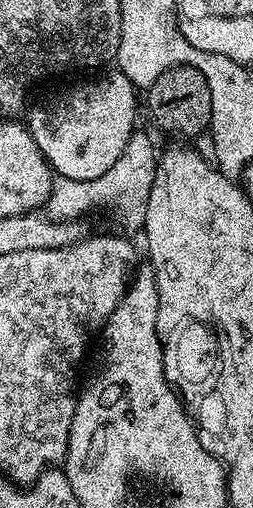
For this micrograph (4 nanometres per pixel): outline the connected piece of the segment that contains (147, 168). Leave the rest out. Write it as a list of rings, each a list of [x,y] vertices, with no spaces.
[[[134,132],[123,149],[122,156],[102,176],[94,180],[70,180],[57,177],[50,188],[46,203],[47,217],[58,222],[83,219],[83,214],[100,210],[103,206],[116,206],[116,218],[120,221],[122,236],[131,242],[144,238],[145,210],[149,189],[153,182],[156,151],[151,140],[141,132]]]

